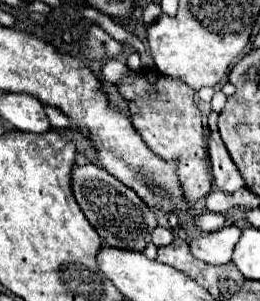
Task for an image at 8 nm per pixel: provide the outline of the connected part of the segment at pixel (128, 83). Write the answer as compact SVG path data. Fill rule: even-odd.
M140 71L130 73L120 85L120 95L126 99L128 108L134 121L134 127L140 131L146 145L160 155L162 159L176 159L178 161L178 176L182 184L184 195L189 201L188 211L192 217L194 227L200 233L214 233L226 225L226 217L218 213L198 213L194 204L198 199L206 197L212 181L206 163L206 141L204 141L204 127L202 115L194 105L194 89L186 87L180 79L170 79L158 71Z

